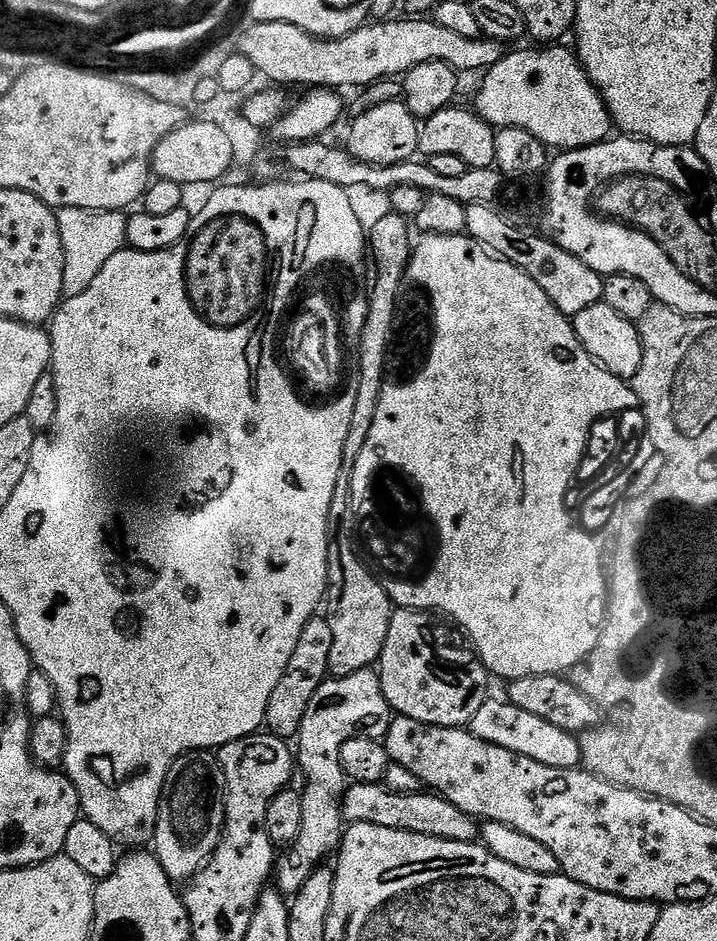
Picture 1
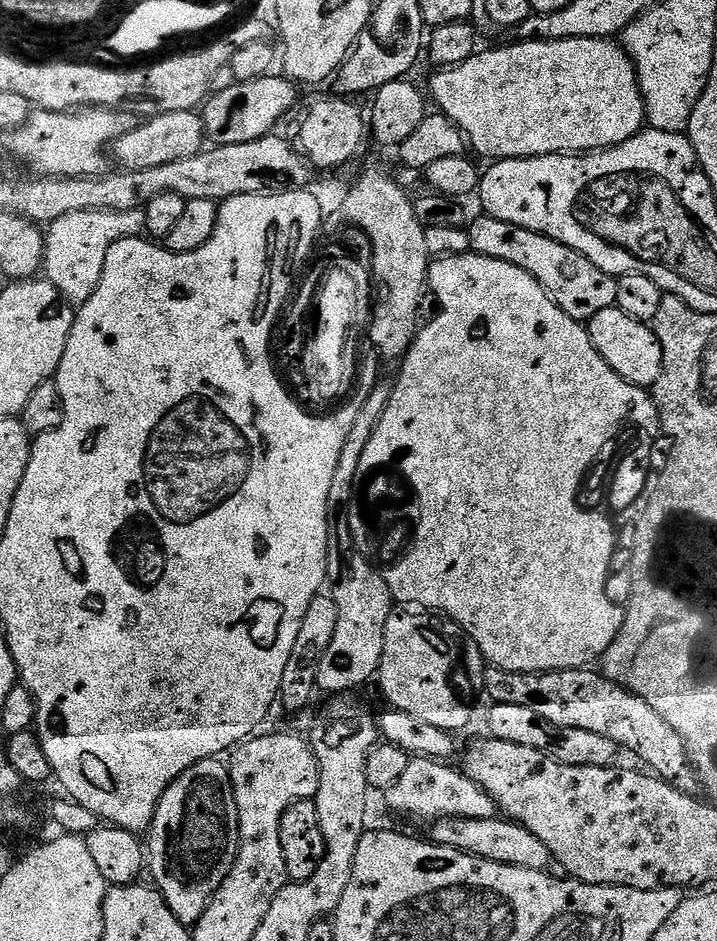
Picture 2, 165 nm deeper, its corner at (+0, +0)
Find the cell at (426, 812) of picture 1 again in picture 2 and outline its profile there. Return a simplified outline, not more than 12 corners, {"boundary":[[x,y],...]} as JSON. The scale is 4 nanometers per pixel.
{"boundary":[[444,816],[431,843],[545,871],[542,838],[507,818]]}

